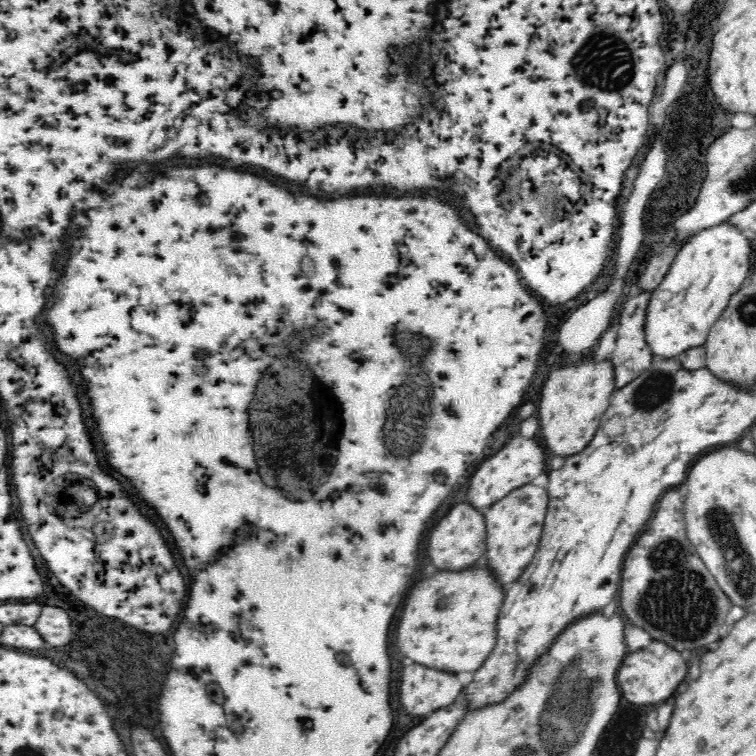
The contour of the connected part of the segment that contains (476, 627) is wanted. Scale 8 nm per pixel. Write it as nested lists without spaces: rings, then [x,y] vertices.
[[[476,566],[462,572],[438,572],[418,582],[402,608],[396,636],[400,652],[418,664],[444,672],[478,671],[494,650],[500,614],[494,610],[506,596],[494,576],[488,568]]]

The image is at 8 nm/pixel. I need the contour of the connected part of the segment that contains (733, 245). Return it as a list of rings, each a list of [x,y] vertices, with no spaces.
[[[731,222],[701,230],[676,253],[664,280],[651,292],[645,318],[645,337],[653,354],[678,357],[684,350],[702,346],[712,325],[720,319],[734,292],[751,274],[752,241]]]

